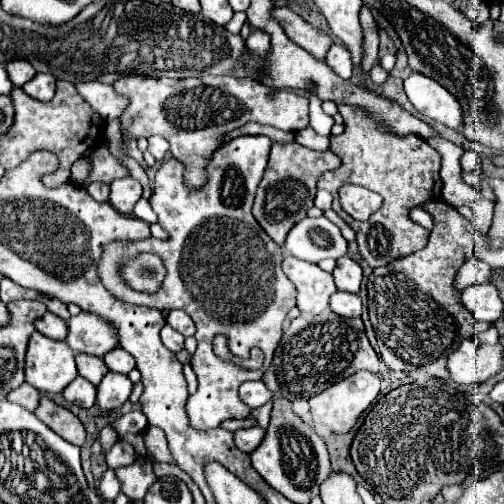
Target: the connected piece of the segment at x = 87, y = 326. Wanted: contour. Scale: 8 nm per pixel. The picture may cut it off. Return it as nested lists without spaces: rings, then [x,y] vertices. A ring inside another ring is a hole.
[[[79,313],[69,319],[67,345],[75,353],[89,353],[103,357],[107,351],[117,347],[117,335],[111,325],[101,321],[93,313]]]

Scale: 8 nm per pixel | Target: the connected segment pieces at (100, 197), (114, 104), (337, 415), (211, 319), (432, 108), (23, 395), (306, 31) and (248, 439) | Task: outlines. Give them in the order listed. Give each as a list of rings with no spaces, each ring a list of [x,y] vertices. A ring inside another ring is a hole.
[[[93,181],[93,183],[87,185],[87,191],[89,191],[89,195],[91,195],[93,199],[97,199],[97,201],[101,201],[101,203],[109,199],[109,185],[107,185],[107,183]]]
[[[79,81],[75,83],[75,89],[87,99],[87,103],[105,119],[117,119],[125,107],[129,105],[129,99],[125,95],[117,95],[113,85],[103,85],[99,81]]]
[[[369,371],[355,373],[355,375],[331,385],[323,393],[319,393],[319,395],[309,399],[311,419],[313,419],[315,425],[325,425],[333,433],[349,433],[355,427],[359,415],[377,399],[379,391],[381,391],[381,381],[379,381],[377,375],[373,375]]]
[[[243,135],[243,137],[227,141],[221,149],[215,151],[213,159],[209,161],[209,167],[207,167],[209,183],[201,191],[191,191],[185,187],[185,183],[183,183],[185,167],[179,159],[175,159],[175,157],[165,159],[153,181],[151,207],[159,215],[159,225],[167,231],[167,239],[149,237],[149,239],[141,239],[141,241],[131,241],[127,257],[131,259],[141,251],[157,253],[167,267],[167,277],[155,295],[137,293],[137,291],[131,291],[129,287],[123,287],[123,281],[119,279],[119,275],[117,275],[117,279],[113,279],[111,285],[107,285],[109,293],[113,297],[117,297],[119,301],[145,299],[147,307],[181,309],[193,319],[193,323],[197,327],[197,333],[195,333],[197,351],[191,357],[191,367],[199,379],[199,389],[187,401],[187,415],[195,429],[213,429],[213,427],[219,427],[225,419],[251,417],[251,407],[247,407],[239,399],[239,385],[245,381],[263,377],[263,373],[271,365],[273,351],[277,349],[277,345],[281,341],[283,321],[285,321],[287,313],[291,311],[291,307],[295,307],[295,285],[285,277],[285,273],[281,269],[283,249],[277,247],[277,243],[259,227],[259,223],[255,221],[255,217],[251,213],[257,185],[267,167],[269,151],[271,151],[271,139],[263,137],[263,135],[259,135],[259,137]],[[217,333],[221,333],[229,339],[231,351],[235,357],[245,359],[253,347],[259,347],[265,353],[263,367],[249,371],[249,369],[235,365],[233,361],[221,361],[213,353],[213,337]]]
[[[413,73],[405,79],[405,93],[421,115],[439,121],[449,129],[463,129],[461,105],[437,81],[431,81],[421,73]]]
[[[23,383],[19,389],[13,389],[13,391],[7,393],[7,399],[9,399],[9,401],[19,403],[21,407],[25,407],[25,409],[29,409],[29,411],[33,411],[33,409],[37,407],[39,397],[41,397],[39,391],[37,391],[35,387],[31,387],[29,383]]]
[[[275,7],[271,9],[271,15],[279,21],[279,25],[283,27],[285,35],[297,43],[299,47],[303,47],[307,53],[311,53],[317,59],[325,59],[327,49],[331,47],[331,37],[319,29],[315,29],[311,23],[307,23],[305,19],[301,19],[297,13],[293,13],[287,7]]]
[[[251,427],[251,429],[237,429],[233,435],[235,435],[237,449],[241,449],[243,453],[251,453],[263,441],[265,431],[261,427]]]

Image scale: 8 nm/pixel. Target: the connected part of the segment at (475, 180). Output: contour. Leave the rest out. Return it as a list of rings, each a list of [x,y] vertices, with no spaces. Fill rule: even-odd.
[[[477,169],[477,171],[473,171],[473,173],[465,173],[465,171],[461,171],[461,179],[463,179],[467,185],[475,187],[475,189],[479,189],[479,187],[481,187],[481,183],[485,181],[485,179],[483,179],[483,171],[481,171],[481,169]]]

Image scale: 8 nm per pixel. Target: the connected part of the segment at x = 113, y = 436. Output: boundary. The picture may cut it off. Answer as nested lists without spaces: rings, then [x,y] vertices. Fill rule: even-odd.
[[[105,427],[103,431],[101,431],[101,435],[99,435],[99,441],[101,441],[101,445],[103,445],[103,449],[105,449],[105,453],[113,447],[113,443],[117,441],[117,431],[113,429],[113,427]]]

